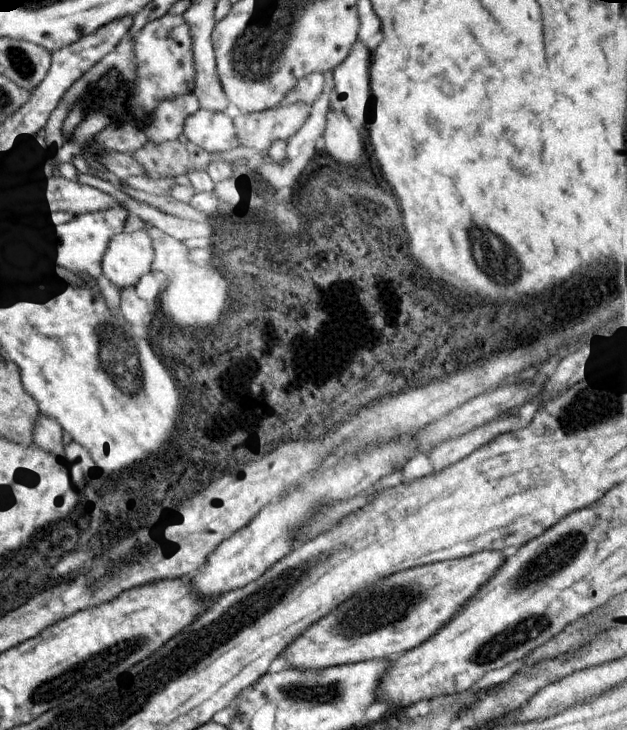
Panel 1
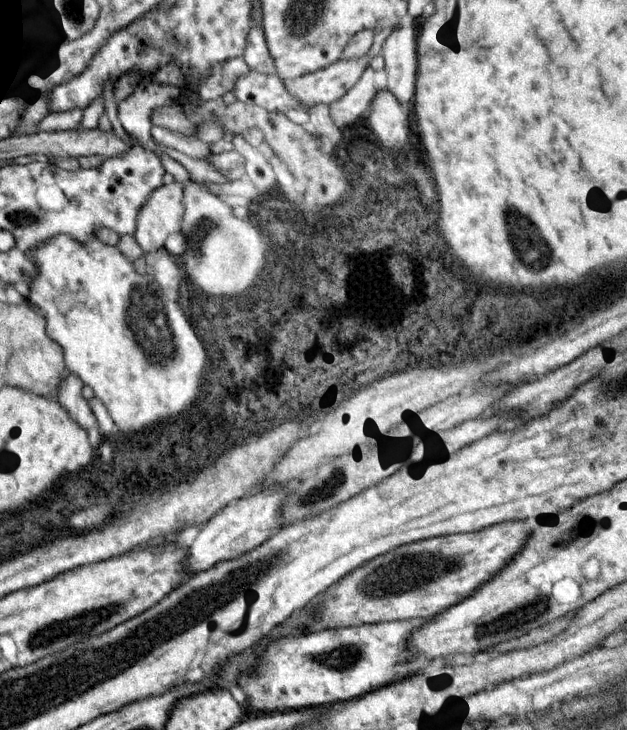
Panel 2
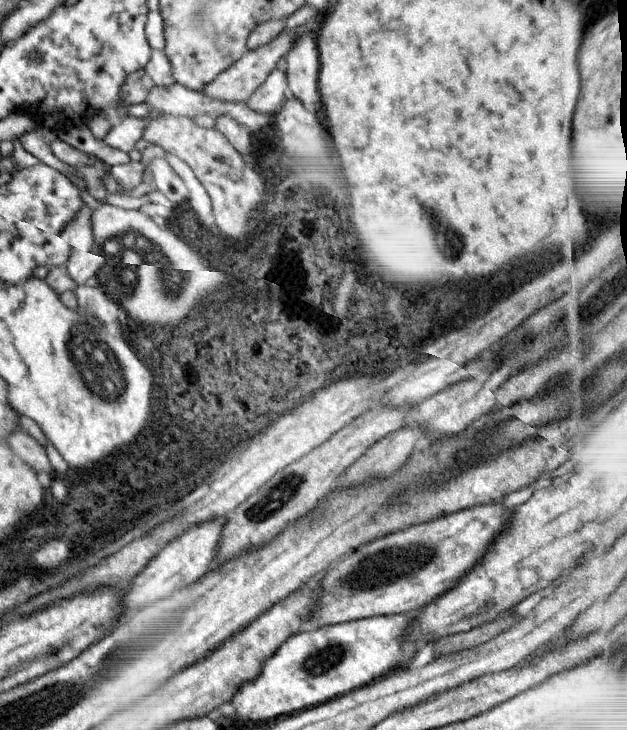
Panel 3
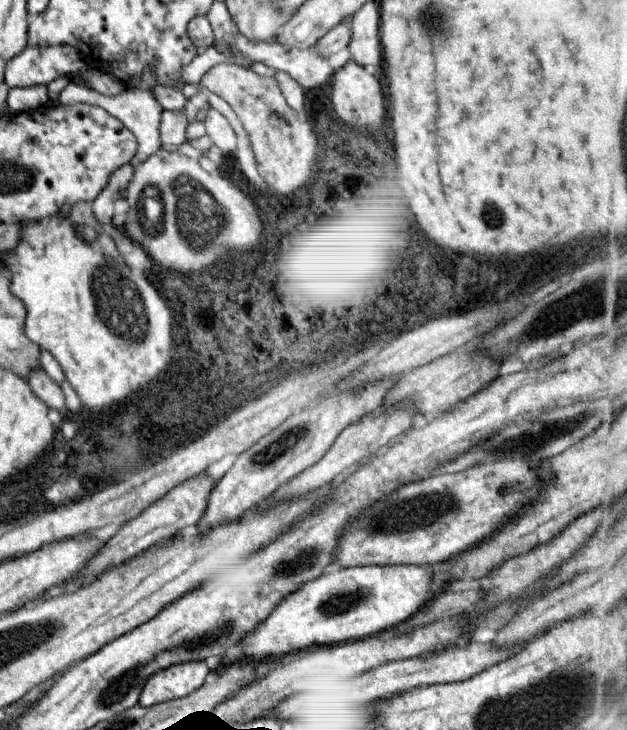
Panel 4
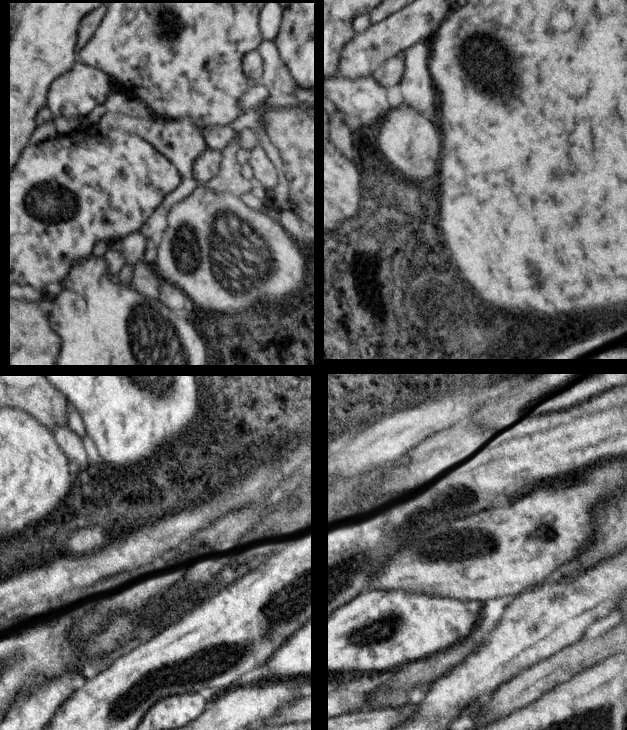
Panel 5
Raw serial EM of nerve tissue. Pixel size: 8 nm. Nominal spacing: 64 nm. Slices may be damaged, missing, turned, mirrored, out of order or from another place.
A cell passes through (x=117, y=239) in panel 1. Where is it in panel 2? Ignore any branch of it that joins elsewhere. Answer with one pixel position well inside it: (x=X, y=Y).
(x=163, y=214)

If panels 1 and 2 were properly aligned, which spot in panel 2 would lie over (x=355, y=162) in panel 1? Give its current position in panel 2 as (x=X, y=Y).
(x=394, y=132)

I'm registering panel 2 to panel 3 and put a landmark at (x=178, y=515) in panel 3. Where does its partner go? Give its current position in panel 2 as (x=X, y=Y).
(x=223, y=497)

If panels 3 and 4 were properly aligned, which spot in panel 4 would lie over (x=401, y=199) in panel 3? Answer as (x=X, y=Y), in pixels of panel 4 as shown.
(x=449, y=162)

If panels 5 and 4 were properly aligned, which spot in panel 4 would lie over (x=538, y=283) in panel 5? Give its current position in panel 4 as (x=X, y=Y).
(x=496, y=235)

